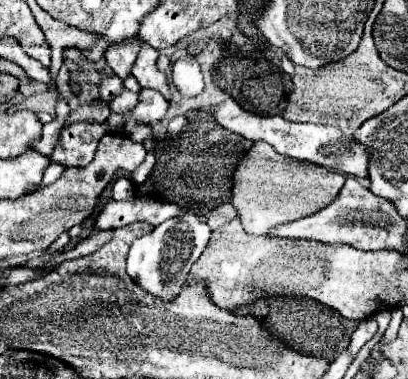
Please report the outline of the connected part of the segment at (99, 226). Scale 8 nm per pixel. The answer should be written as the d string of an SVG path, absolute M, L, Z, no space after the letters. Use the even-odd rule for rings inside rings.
M110 199L98 213L92 231L106 231L106 229L118 229L122 225L134 223L134 221L150 221L150 225L160 225L162 221L184 215L195 209L182 207L178 203L156 203L152 199L128 199L128 201L116 201Z

